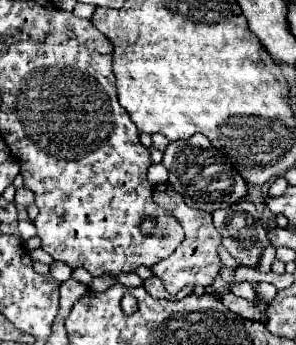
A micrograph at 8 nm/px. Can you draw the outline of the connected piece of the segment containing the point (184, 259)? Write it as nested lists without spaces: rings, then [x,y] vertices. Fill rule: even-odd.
[[[163,183],[153,187],[153,201],[157,205],[161,205],[167,213],[171,213],[185,231],[185,239],[175,249],[175,253],[151,267],[153,275],[157,275],[163,281],[169,295],[177,295],[185,285],[203,285],[203,287],[213,285],[213,281],[219,277],[219,271],[223,269],[223,261],[219,259],[219,253],[217,253],[217,249],[221,247],[221,235],[213,227],[211,213],[187,207],[183,197],[175,189],[171,189]]]

